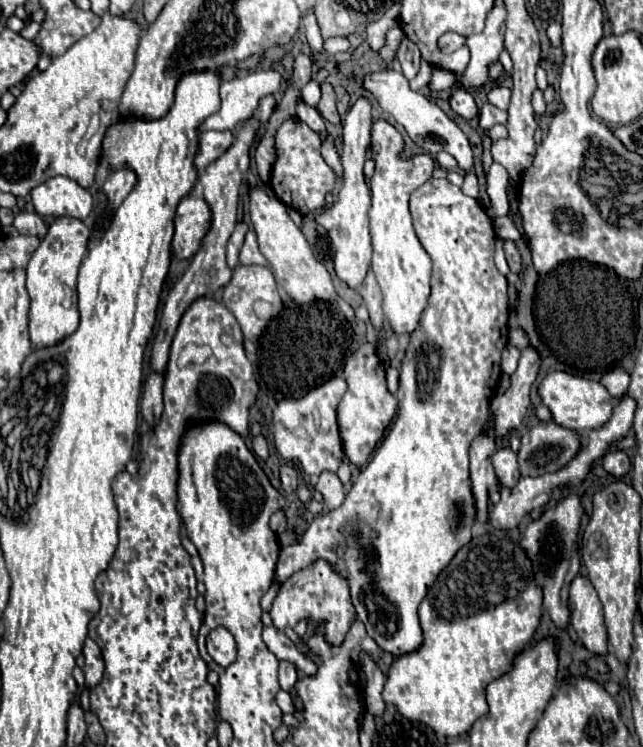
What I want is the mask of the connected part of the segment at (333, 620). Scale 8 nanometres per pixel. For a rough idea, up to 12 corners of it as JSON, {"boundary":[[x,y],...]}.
{"boundary":[[329,563],[291,575],[269,611],[277,629],[325,621],[341,643],[355,621],[347,581]]}

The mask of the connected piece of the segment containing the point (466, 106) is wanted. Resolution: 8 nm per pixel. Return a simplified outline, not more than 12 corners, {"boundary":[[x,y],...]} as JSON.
{"boundary":[[455,89],[451,109],[463,119],[477,117],[477,105],[467,89]]}

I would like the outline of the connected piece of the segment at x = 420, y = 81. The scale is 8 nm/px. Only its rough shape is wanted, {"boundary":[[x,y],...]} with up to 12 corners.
{"boundary":[[421,59],[419,73],[411,79],[411,89],[421,91],[429,83],[433,65]]}

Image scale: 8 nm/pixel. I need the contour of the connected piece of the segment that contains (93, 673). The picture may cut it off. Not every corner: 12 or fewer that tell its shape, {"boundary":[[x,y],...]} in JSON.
{"boundary":[[85,639],[85,671],[87,687],[103,677],[103,657],[97,643]]}

